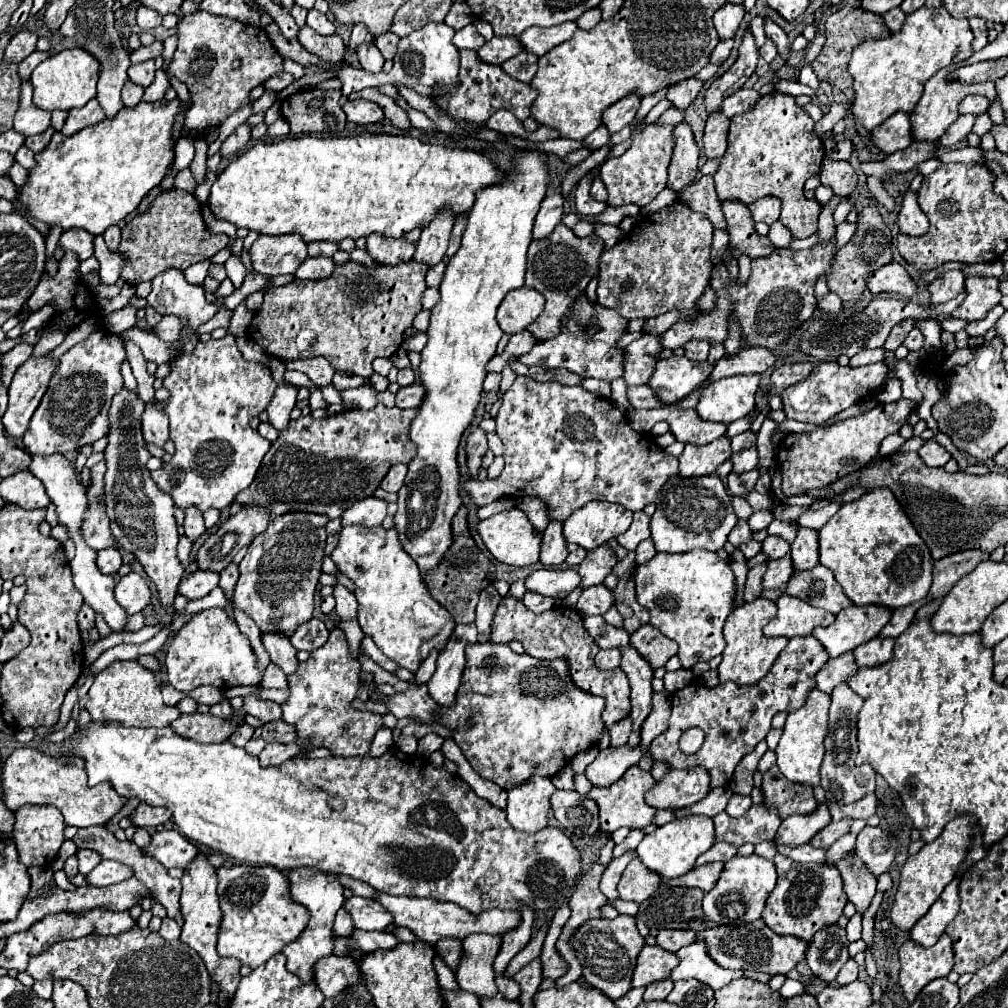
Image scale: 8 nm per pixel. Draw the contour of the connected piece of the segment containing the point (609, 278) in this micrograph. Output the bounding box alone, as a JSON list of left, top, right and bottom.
[597,201,713,321]

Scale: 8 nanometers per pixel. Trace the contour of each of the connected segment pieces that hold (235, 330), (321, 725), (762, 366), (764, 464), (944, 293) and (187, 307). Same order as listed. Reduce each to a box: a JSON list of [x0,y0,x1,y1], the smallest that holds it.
[[228,299,253,338],[281,627,385,757],[707,347,777,385],[756,416,777,469],[928,271,965,303],[147,269,219,353]]

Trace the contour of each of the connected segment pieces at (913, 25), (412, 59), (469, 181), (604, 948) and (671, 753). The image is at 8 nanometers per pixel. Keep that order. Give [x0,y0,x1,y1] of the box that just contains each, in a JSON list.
[[849,7,973,131],[331,23,459,97],[209,133,505,243],[571,915,645,1001],[649,637,829,787]]

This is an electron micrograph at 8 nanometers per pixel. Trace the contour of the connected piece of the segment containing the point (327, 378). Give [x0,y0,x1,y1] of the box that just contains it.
[287,357,335,387]

